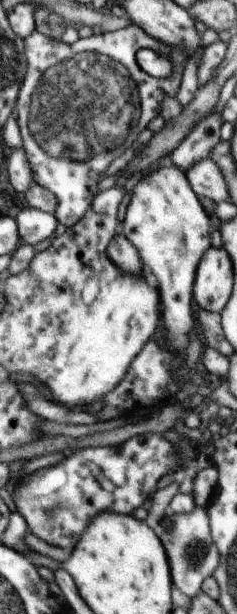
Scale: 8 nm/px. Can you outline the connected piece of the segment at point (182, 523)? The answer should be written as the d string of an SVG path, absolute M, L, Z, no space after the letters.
M195 506L189 513L175 514L167 508L163 517L169 523L168 528L163 528L159 533L159 539L167 554L171 581L183 595L193 598L201 591L203 581L211 577L220 564L220 553L212 538L208 511L204 507Z

